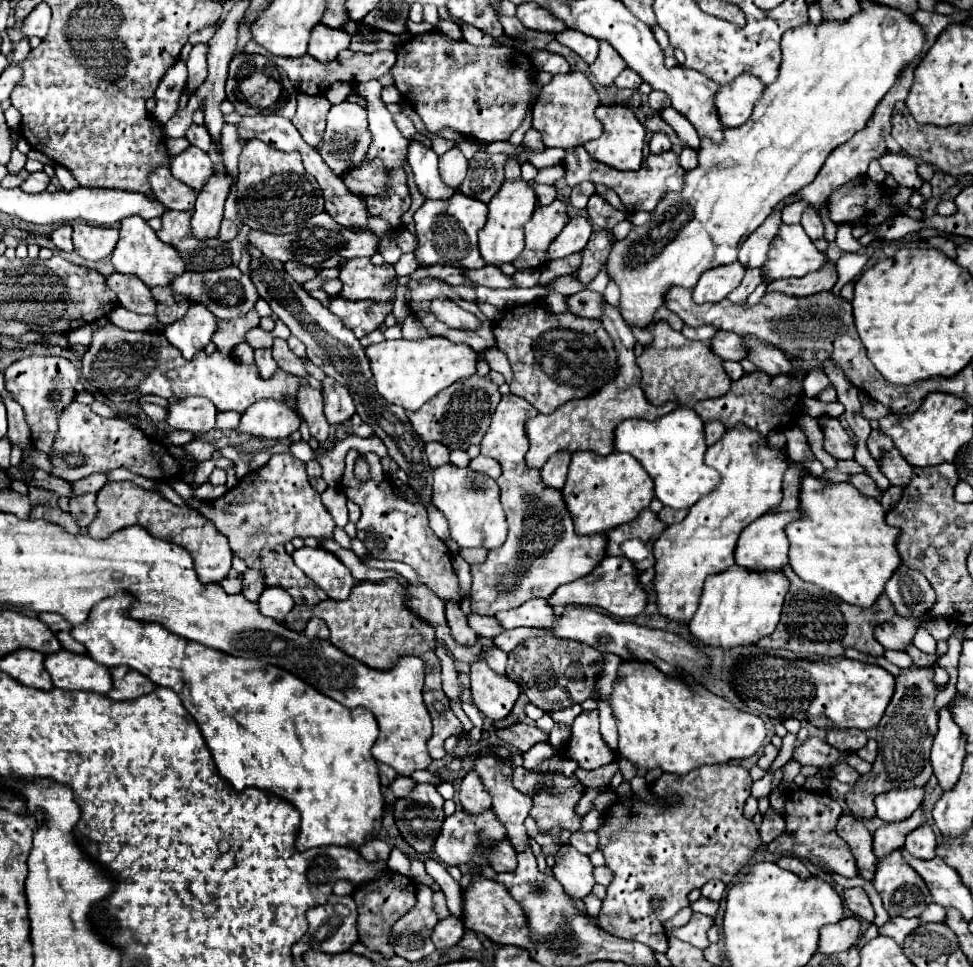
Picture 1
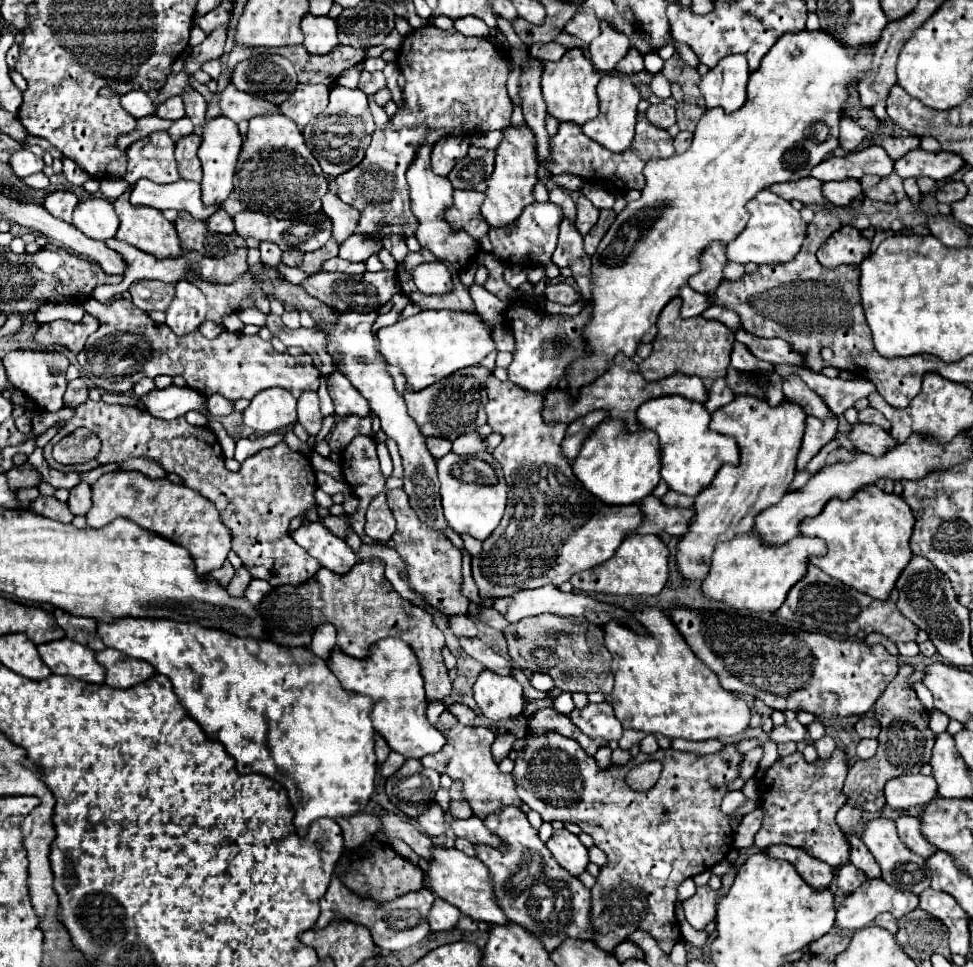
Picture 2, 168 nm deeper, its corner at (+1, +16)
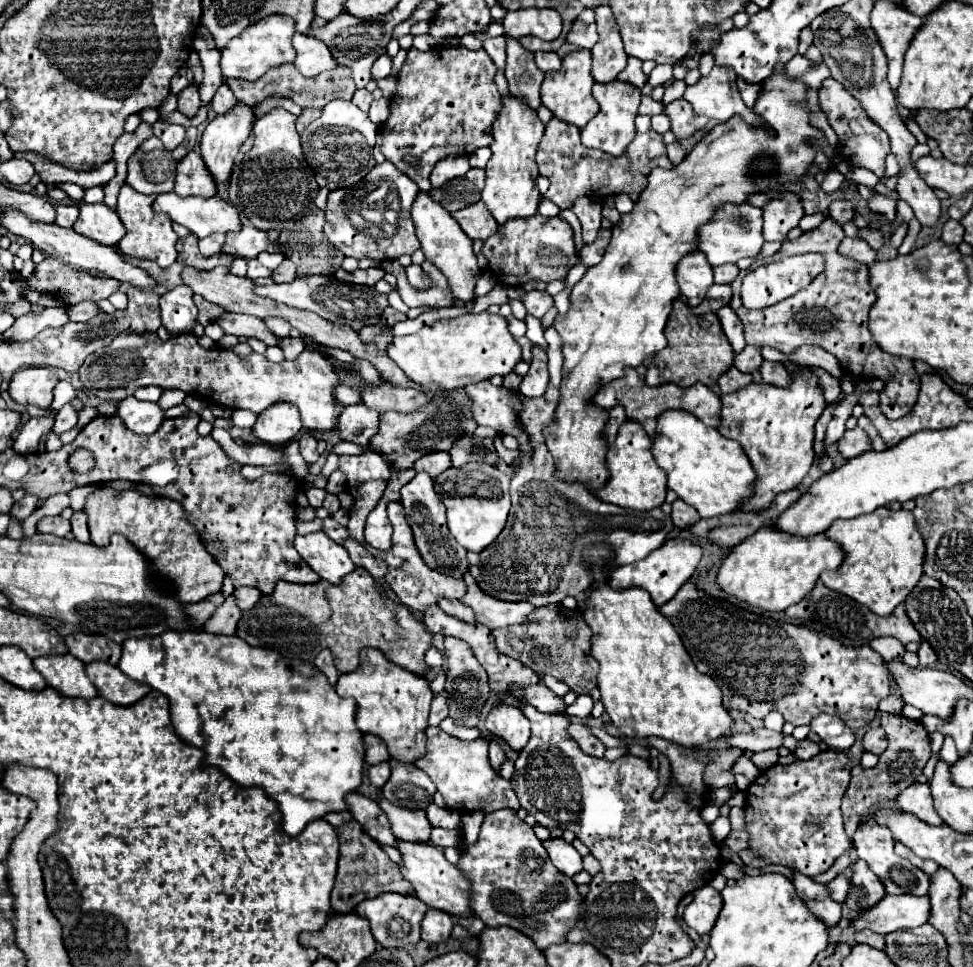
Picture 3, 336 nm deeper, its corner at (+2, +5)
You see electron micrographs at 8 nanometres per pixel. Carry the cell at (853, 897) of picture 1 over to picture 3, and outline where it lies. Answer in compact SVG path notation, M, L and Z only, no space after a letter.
M837 875L833 881L827 883L827 889L829 889L831 897L833 897L837 903L843 903L843 901L845 901L849 887L851 887L851 883L849 883L849 879L847 879L845 875Z

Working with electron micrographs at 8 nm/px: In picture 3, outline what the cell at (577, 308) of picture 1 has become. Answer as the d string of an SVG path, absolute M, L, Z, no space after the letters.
M529 291L529 293L523 293L521 301L523 301L527 313L537 317L537 319L541 319L553 307L553 297L547 291Z

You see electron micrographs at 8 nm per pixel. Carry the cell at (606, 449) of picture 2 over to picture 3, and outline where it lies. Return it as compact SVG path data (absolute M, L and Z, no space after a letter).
M625 421L607 453L607 467L609 467L611 479L595 495L599 499L605 499L607 503L637 509L637 511L649 511L653 507L659 507L667 495L667 475L665 471L661 471L661 467L657 467L651 453L651 445L653 443L649 435L643 431L639 423Z

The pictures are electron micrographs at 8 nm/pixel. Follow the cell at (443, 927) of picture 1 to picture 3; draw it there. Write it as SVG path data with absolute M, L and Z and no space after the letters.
M427 909L421 923L421 939L427 943L441 943L449 939L453 929L453 919L441 909Z

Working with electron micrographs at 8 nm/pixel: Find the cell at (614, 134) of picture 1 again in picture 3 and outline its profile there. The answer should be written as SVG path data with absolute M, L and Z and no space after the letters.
M613 81L607 85L595 83L593 85L593 97L599 103L599 113L581 129L581 141L585 143L585 147L591 149L599 149L605 151L609 155L621 155L627 145L633 141L635 137L635 117L637 117L637 107L639 107L639 99L641 99L641 91L629 83L621 83L621 81Z

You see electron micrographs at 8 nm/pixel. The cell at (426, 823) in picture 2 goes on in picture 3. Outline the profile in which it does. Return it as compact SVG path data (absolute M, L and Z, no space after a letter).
M379 797L379 807L385 811L391 831L397 839L413 843L429 843L431 823L427 821L425 811L409 811L389 803L385 797Z

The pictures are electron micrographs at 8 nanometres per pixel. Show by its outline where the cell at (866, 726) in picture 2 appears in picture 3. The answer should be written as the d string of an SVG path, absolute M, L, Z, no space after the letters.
M875 727L875 729L869 729L863 737L863 747L865 751L869 753L875 753L875 755L881 755L885 749L887 749L887 739L885 739L885 731L881 727Z

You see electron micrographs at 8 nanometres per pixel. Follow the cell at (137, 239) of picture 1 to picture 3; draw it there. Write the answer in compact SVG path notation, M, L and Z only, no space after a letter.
M123 185L121 187L119 201L117 201L117 215L121 217L127 233L121 239L119 247L129 257L151 259L159 267L169 267L177 259L175 243L177 243L179 237L177 237L177 233L171 227L169 215L163 215L163 213L155 213L153 211L153 201L155 201L155 195L141 195L141 193L133 191L129 185Z

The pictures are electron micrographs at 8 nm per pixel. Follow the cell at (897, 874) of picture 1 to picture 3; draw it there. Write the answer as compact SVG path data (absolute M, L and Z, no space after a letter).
M868 820L870 825L861 825L855 835L853 835L853 845L857 849L857 857L863 859L869 869L879 877L879 881L885 885L885 891L889 895L901 895L901 893L911 893L911 895L927 895L929 891L929 877L921 871L921 869L915 869L907 859L895 855L893 851L893 837L891 837L891 831L887 827L881 827L881 825L873 825L872 820Z

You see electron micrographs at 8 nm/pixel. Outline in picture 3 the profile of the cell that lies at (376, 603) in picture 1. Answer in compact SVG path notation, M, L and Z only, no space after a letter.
M355 569L337 585L319 581L315 585L297 585L279 581L271 595L261 599L249 611L243 611L237 623L237 635L253 647L269 647L289 659L313 661L319 649L329 649L339 673L351 673L359 665L359 651L373 647L399 667L423 675L427 667L423 655L431 647L431 635L413 613L389 599L385 591L365 569Z

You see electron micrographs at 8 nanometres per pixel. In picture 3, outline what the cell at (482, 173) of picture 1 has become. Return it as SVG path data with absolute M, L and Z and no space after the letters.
M469 169L465 175L437 187L429 193L433 201L443 205L449 213L465 209L481 199L485 187L485 169Z

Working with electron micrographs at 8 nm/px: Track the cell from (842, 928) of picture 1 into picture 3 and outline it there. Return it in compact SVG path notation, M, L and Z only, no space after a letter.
M885 895L873 911L865 911L857 921L853 921L853 927L857 931L871 929L875 933L887 935L899 929L915 929L927 923L931 917L931 903L929 897L917 897L917 895Z

